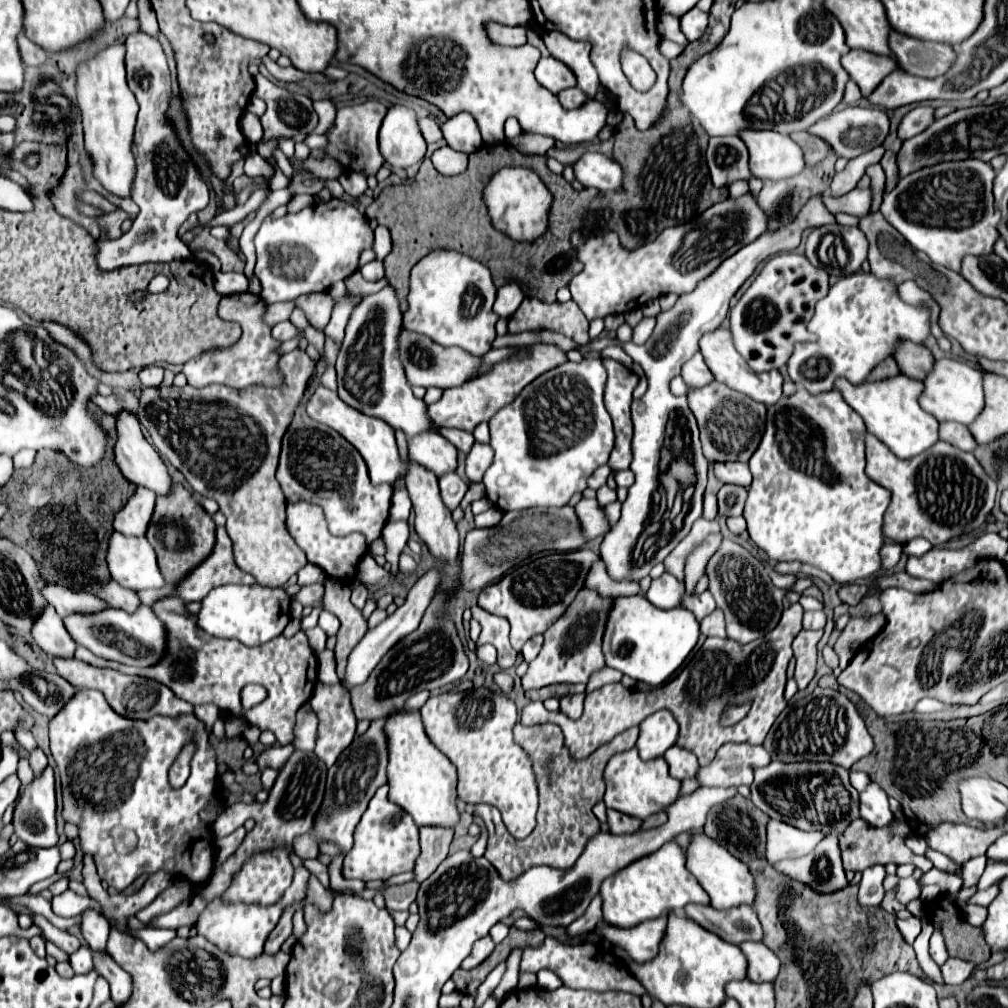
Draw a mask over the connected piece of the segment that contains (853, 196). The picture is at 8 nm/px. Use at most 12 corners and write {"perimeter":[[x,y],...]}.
{"perimeter":[[852,189],[842,197],[822,195],[832,215],[864,217],[870,189]]}

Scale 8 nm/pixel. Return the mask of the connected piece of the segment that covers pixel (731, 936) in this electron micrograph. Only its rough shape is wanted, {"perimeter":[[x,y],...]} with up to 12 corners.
{"perimeter":[[686,905],[690,919],[728,943],[762,941],[750,905]]}

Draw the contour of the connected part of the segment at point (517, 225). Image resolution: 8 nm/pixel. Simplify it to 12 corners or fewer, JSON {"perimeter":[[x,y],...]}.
{"perimeter":[[504,167],[484,187],[494,229],[536,241],[552,195],[534,171]]}

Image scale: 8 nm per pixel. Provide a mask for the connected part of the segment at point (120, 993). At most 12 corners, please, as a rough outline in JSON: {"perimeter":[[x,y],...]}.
{"perimeter":[[96,953],[96,971],[120,1007],[132,993],[130,975],[108,953]]}

